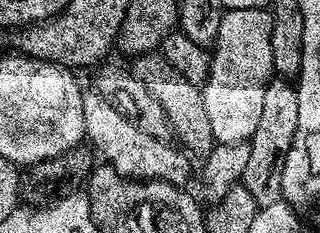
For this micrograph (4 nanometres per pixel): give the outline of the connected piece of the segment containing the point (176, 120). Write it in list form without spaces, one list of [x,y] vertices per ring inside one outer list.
[[[160,52],[145,53],[140,57],[134,58],[131,65],[131,70],[137,79],[140,79],[141,83],[144,83],[145,89],[149,91],[155,99],[162,105],[162,109],[166,113],[166,117],[170,119],[170,125],[174,138],[181,141],[180,146],[189,152],[192,156],[205,157],[211,152],[212,146],[215,144],[214,137],[212,135],[212,127],[209,122],[209,115],[205,112],[205,105],[203,99],[203,93],[200,86],[190,83],[189,79],[182,78],[180,74],[172,66],[169,61],[163,57]]]

